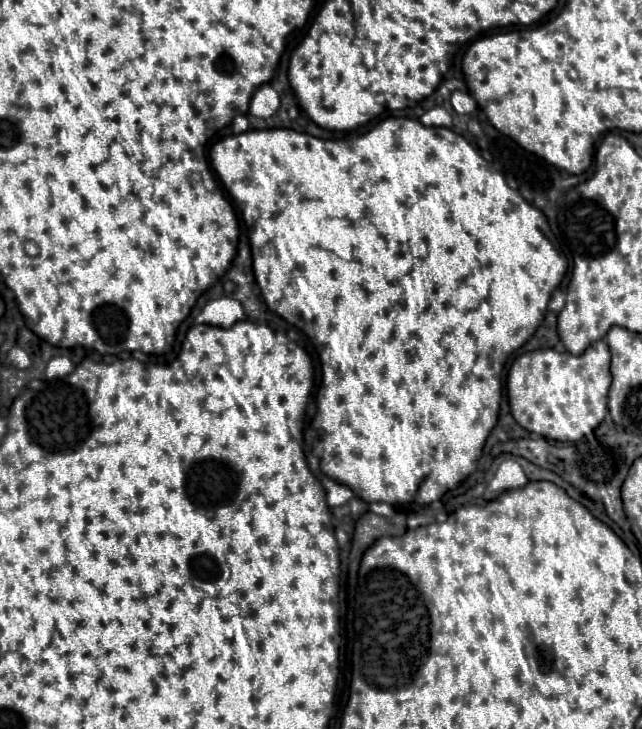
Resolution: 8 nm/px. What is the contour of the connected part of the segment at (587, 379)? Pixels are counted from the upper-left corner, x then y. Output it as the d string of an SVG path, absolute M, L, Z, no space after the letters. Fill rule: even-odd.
M605 340L593 342L581 356L573 356L569 352L557 350L533 350L517 356L507 374L507 398L513 418L519 426L529 432L537 432L545 438L561 440L561 442L577 442L589 432L593 432L607 416L607 392L611 386L609 374L609 348Z

